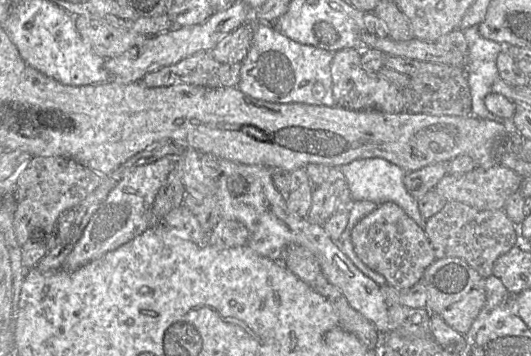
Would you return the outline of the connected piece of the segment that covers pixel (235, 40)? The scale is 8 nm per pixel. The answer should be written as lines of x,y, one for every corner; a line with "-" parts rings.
243,23
222,38
210,53
215,60
221,63
241,63
251,47
252,37
253,27
251,23

